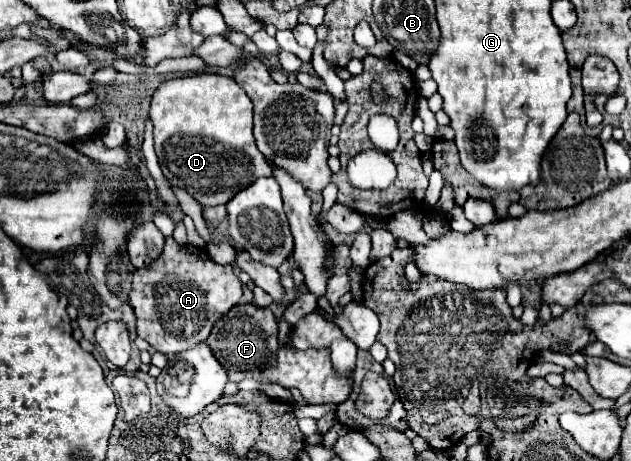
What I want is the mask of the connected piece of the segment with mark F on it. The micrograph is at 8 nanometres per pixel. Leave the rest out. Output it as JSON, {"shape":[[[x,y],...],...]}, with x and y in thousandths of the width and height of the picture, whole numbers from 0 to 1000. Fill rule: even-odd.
{"shape":[[[399,657],[374,662],[361,683],[349,688],[339,701],[336,722],[326,744],[336,757],[339,774],[355,792],[365,826],[380,831],[384,822],[406,822],[409,831],[431,831],[425,822],[415,822],[412,813],[415,796],[437,792],[437,770],[444,757],[441,705],[428,670],[406,670],[406,662]]]}

